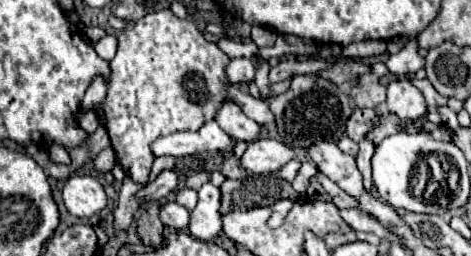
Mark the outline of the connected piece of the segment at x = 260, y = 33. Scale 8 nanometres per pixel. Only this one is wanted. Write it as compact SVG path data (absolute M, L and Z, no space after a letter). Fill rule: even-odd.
M253 25L253 27L251 27L251 39L253 39L253 43L255 43L257 47L273 45L273 43L275 43L273 35L277 37L277 33L275 33L273 29L267 29L267 27L263 27L263 25Z

